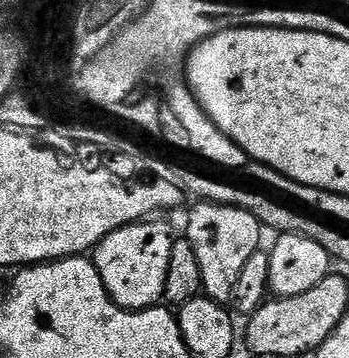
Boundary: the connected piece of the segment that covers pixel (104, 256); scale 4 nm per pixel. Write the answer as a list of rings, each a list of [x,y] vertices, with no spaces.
[[[140,221],[109,233],[95,246],[93,262],[107,296],[126,311],[145,311],[164,302],[165,277],[169,277],[169,253],[176,236],[163,223]]]

